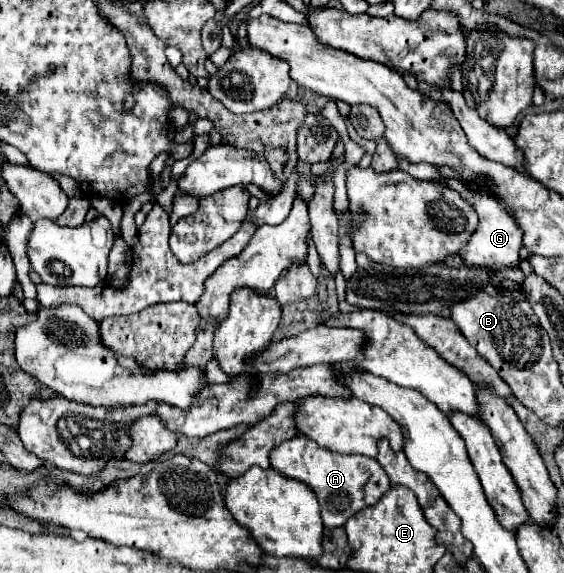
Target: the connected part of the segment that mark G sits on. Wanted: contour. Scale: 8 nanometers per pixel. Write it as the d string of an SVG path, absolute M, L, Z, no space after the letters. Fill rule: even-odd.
M398 157L398 161L400 161L398 165L400 165L402 171L410 173L416 179L436 181L436 183L442 183L444 187L454 189L456 193L460 193L476 209L478 227L472 233L472 237L468 239L464 251L460 251L460 257L466 261L466 265L470 265L470 267L488 267L488 269L504 269L504 267L516 265L520 261L518 253L520 253L520 247L522 247L522 231L494 197L490 197L488 193L482 193L482 191L470 191L470 187L466 183L462 183L456 177L448 177L448 175L438 173L438 169L432 167L430 163L408 163L406 159L400 159L400 157Z

